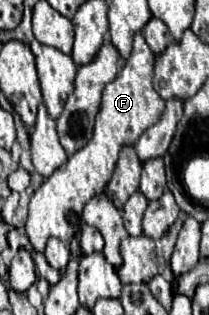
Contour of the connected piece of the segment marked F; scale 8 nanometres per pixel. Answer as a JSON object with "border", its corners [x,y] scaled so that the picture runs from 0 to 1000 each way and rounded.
{"border":[[[656,102],[636,127],[627,178],[598,190],[550,254],[522,260],[493,286],[493,324],[464,362],[445,438],[426,444],[416,463],[368,476],[301,527],[282,527],[167,603],[139,641],[139,692],[120,711],[120,743],[167,794],[206,800],[234,749],[263,749],[282,762],[330,762],[359,743],[359,717],[330,711],[321,679],[330,673],[388,679],[407,641],[455,616],[493,610],[493,597],[512,590],[550,540],[579,457],[646,457],[675,419],[694,419],[713,400],[732,400],[761,381],[789,343],[789,317],[732,279],[732,197],[742,197],[742,171],[703,146],[684,108]]]}

